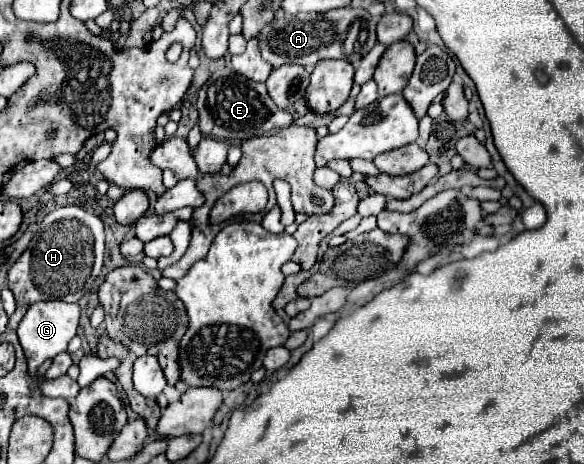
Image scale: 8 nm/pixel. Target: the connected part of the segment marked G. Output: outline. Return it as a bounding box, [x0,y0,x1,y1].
[18,300,80,372]

